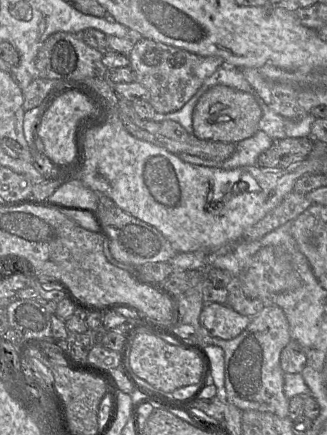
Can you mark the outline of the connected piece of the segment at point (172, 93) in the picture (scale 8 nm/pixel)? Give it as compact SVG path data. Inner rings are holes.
M141 38L134 43L128 59L135 81L149 91L149 103L156 113L161 114L181 109L204 81L224 65L221 57L203 57L147 38Z

